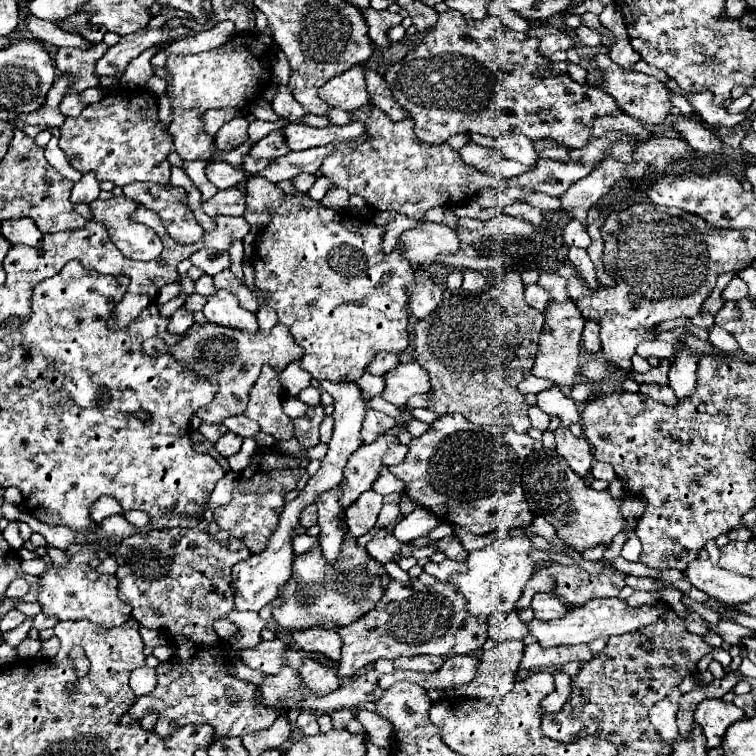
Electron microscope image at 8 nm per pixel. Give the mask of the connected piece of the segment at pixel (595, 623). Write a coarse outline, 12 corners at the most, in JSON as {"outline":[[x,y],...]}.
{"outline":[[591,600],[561,620],[527,622],[543,646],[635,632],[671,606]]}

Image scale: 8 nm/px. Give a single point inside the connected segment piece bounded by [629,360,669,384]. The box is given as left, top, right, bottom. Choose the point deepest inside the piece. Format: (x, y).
(659, 374)

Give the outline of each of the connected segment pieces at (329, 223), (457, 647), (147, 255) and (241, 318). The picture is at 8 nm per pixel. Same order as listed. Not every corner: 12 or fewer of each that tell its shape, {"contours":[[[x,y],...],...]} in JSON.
{"contours":[[[249,176],[253,284],[303,370],[407,348],[415,268],[385,228]],[[383,578],[339,628],[337,674],[381,658],[479,650],[487,624],[447,582]],[[127,196],[93,200],[91,220],[107,224],[123,256],[155,260],[163,248],[151,228],[129,218]],[[219,290],[203,308],[209,322],[251,334],[257,318],[231,292]]]}

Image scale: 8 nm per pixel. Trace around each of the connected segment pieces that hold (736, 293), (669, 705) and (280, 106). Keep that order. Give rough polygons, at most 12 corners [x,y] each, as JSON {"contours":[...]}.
{"contours":[[[739,276],[727,284],[723,300],[741,300],[747,296],[747,284]],[[673,688],[649,710],[659,736],[673,744],[679,738],[675,714],[683,696]],[[277,86],[271,108],[297,122],[305,112],[285,86]]]}

